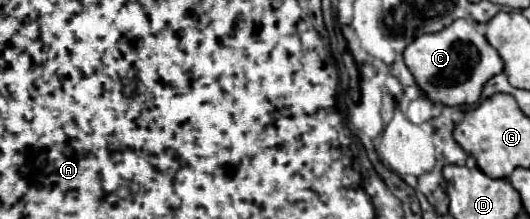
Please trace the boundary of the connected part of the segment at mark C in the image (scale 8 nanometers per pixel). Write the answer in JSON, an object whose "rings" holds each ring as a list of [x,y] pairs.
{"rings":[[[456,20],[452,26],[436,34],[416,38],[410,46],[406,46],[404,62],[424,96],[442,106],[464,106],[478,102],[482,86],[504,68],[500,54],[488,44],[482,30],[468,20]]]}

